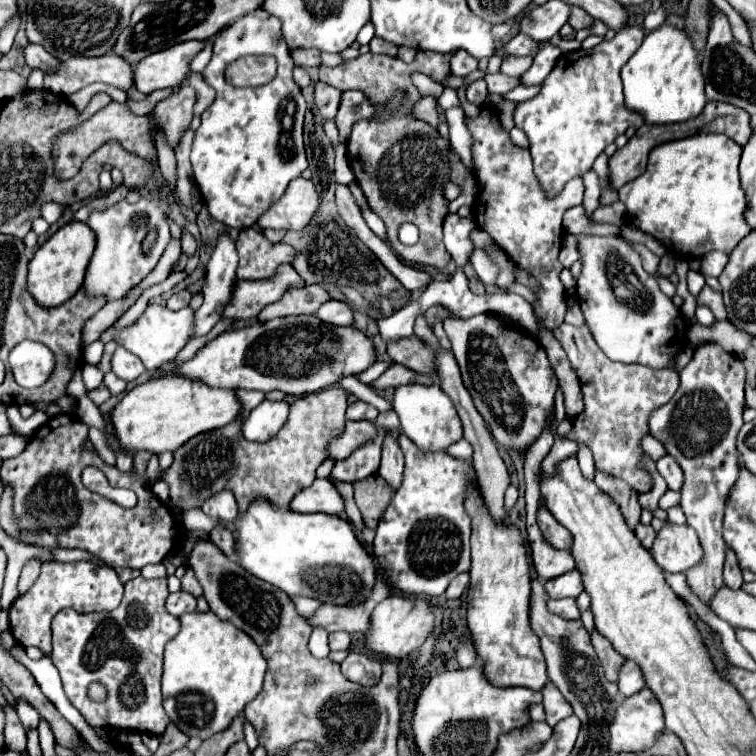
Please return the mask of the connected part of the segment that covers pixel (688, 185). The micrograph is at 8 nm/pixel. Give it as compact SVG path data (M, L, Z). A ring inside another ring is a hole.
M695 134L653 148L649 154L647 170L619 190L619 200L627 208L629 224L651 234L669 250L683 252L685 256L699 258L707 250L731 252L751 232L743 220L747 202L739 186L739 158L741 146L725 134Z

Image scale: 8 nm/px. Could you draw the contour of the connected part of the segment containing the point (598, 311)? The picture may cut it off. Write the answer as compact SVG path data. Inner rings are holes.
M579 236L579 254L583 258L583 272L577 280L577 298L579 298L579 304L581 304L581 310L583 310L583 316L585 316L585 322L589 324L591 328L591 334L597 342L597 346L605 352L607 358L615 360L615 362L623 362L623 364L641 364L641 366L647 366L647 368L673 368L675 364L675 356L677 356L677 334L679 330L685 326L685 320L681 316L681 310L671 302L671 298L667 298L659 284L657 284L657 278L649 272L643 270L641 266L641 256L621 238L621 236L613 236L613 238L601 238L601 236ZM631 276L637 278L637 282L631 282Z

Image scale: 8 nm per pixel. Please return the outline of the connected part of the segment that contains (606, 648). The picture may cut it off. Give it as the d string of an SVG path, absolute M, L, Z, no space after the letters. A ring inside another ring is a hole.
M597 630L591 632L591 644L601 660L601 666L605 670L605 678L609 682L617 682L617 670L619 670L621 662L625 662L625 658L621 658L619 652L611 646L611 642L607 638L603 638Z

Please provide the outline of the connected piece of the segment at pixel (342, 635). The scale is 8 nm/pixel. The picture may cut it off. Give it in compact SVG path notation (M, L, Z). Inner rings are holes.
M333 632L333 634L329 634L331 650L347 650L349 642L351 642L351 638L349 638L347 632Z

